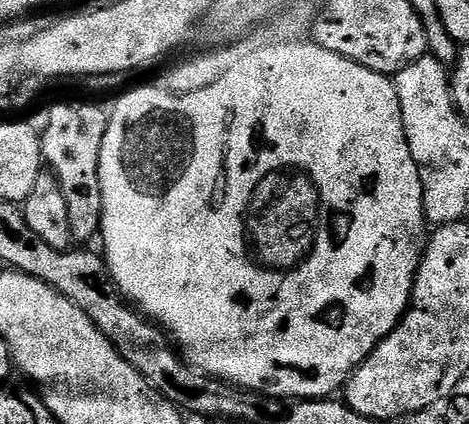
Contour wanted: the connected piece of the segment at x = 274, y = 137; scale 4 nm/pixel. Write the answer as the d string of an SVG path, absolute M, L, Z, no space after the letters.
M305 41L297 44L281 44L273 48L261 48L257 52L249 52L239 56L239 58L236 57L232 61L229 72L225 72L225 76L221 76L221 80L209 84L209 88L201 88L201 92L172 94L170 90L162 85L159 86L139 86L136 90L131 90L128 94L121 95L116 100L115 107L110 107L105 140L101 140L99 179L101 180L103 215L101 216L99 229L101 231L101 239L103 238L104 251L102 250L102 253L105 255L107 268L111 272L111 279L115 282L115 289L124 298L134 303L146 317L154 320L170 335L174 345L178 347L182 357L190 365L197 367L199 370L204 370L206 374L210 374L216 380L222 380L243 390L253 390L256 394L266 394L267 397L276 400L329 398L338 395L338 390L340 393L346 387L347 381L351 378L351 373L371 355L373 348L377 344L381 344L381 340L385 340L389 336L389 332L402 320L403 314L408 306L411 305L411 292L415 283L415 274L419 271L419 261L423 259L425 235L429 230L427 216L423 213L421 176L419 175L417 164L413 160L413 152L409 152L409 140L405 136L401 104L397 100L397 88L394 81L386 74L373 72L369 68L365 68L361 64L341 56L337 52L329 52L325 48L312 44L310 41Z

